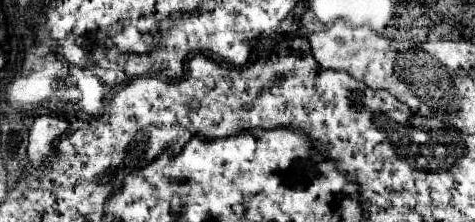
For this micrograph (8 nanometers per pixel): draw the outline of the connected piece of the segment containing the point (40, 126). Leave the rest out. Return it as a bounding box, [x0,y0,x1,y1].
[27,113,69,165]

